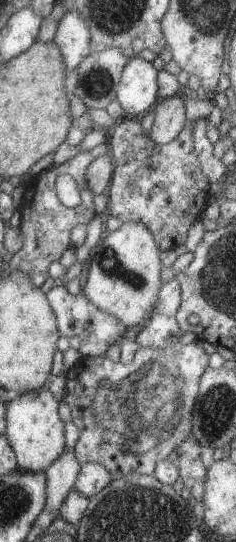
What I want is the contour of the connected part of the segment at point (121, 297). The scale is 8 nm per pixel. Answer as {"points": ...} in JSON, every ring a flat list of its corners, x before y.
{"points":[[123,222,119,229,109,231,109,234,101,241,101,245,96,244,95,252,88,260,89,270,84,294,105,313,114,315,119,321,126,325,126,329,131,329,136,325,142,328,143,322,148,324,153,308,159,301,158,291,161,284,161,249,155,241,154,235,141,222]]}

